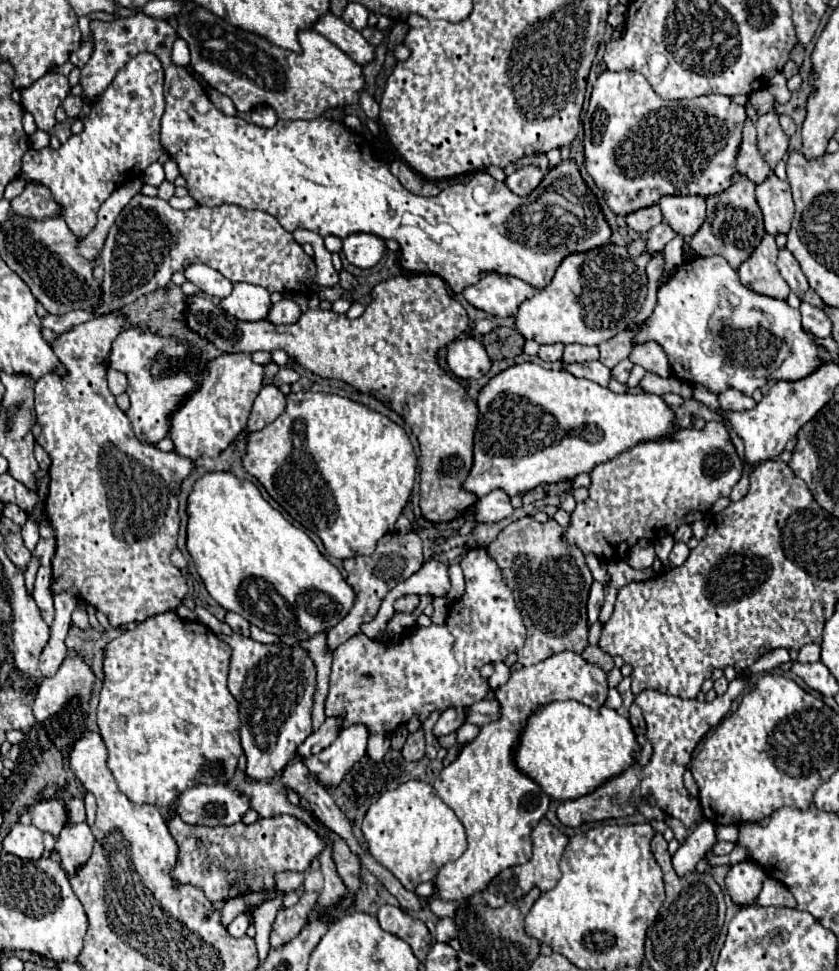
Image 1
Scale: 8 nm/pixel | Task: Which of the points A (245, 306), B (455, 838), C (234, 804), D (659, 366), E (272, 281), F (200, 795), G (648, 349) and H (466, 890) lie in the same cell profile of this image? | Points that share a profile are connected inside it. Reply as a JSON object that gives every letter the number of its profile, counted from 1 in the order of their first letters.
{"A":1,"B":2,"C":3,"D":4,"E":5,"F":3,"G":4,"H":6}

